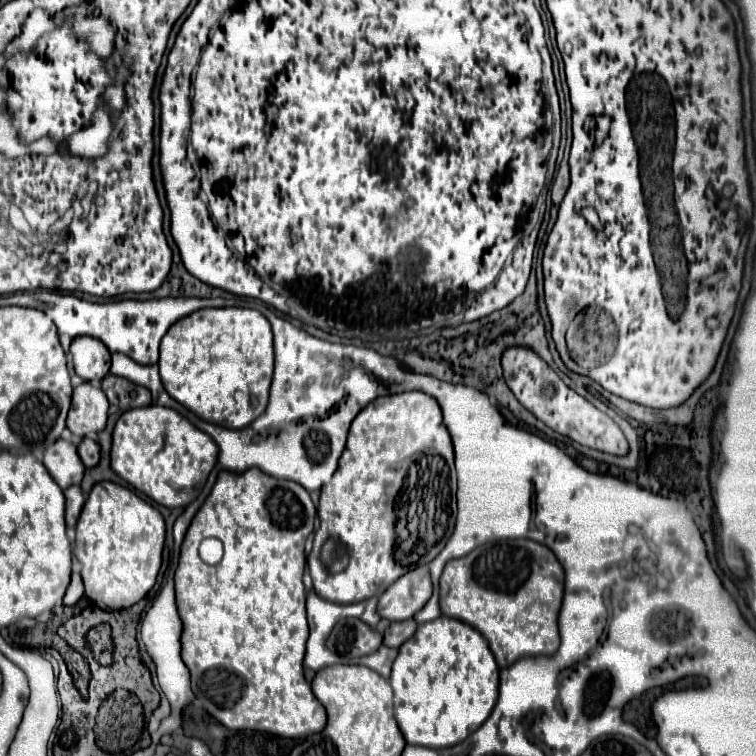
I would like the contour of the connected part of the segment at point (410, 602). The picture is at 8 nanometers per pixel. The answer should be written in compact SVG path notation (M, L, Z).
M428 567L412 569L378 599L378 615L388 621L406 621L418 613L432 595Z

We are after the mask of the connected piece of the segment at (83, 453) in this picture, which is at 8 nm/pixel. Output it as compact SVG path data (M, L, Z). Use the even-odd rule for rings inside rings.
M84 437L78 443L78 455L80 455L80 459L82 459L82 463L86 467L94 467L100 461L100 447L98 447L98 443L94 439Z

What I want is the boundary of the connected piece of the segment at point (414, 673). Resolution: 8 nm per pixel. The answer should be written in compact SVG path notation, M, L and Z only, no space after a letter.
M438 617L418 625L392 665L396 723L408 745L444 749L462 743L490 715L498 699L498 665L486 639L470 625Z

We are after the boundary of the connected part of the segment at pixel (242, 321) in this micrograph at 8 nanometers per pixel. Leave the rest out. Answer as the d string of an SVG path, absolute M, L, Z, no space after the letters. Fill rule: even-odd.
M200 309L168 329L162 337L158 365L164 389L178 403L208 423L226 429L244 429L268 405L274 373L272 327L254 309Z

